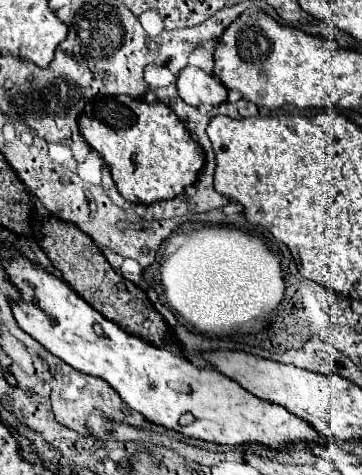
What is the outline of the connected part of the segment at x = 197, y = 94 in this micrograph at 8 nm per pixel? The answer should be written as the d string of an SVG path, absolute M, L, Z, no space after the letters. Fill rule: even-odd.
M187 65L185 69L181 69L177 77L177 91L179 97L191 107L221 105L227 101L225 85L217 77L205 73L199 67Z

